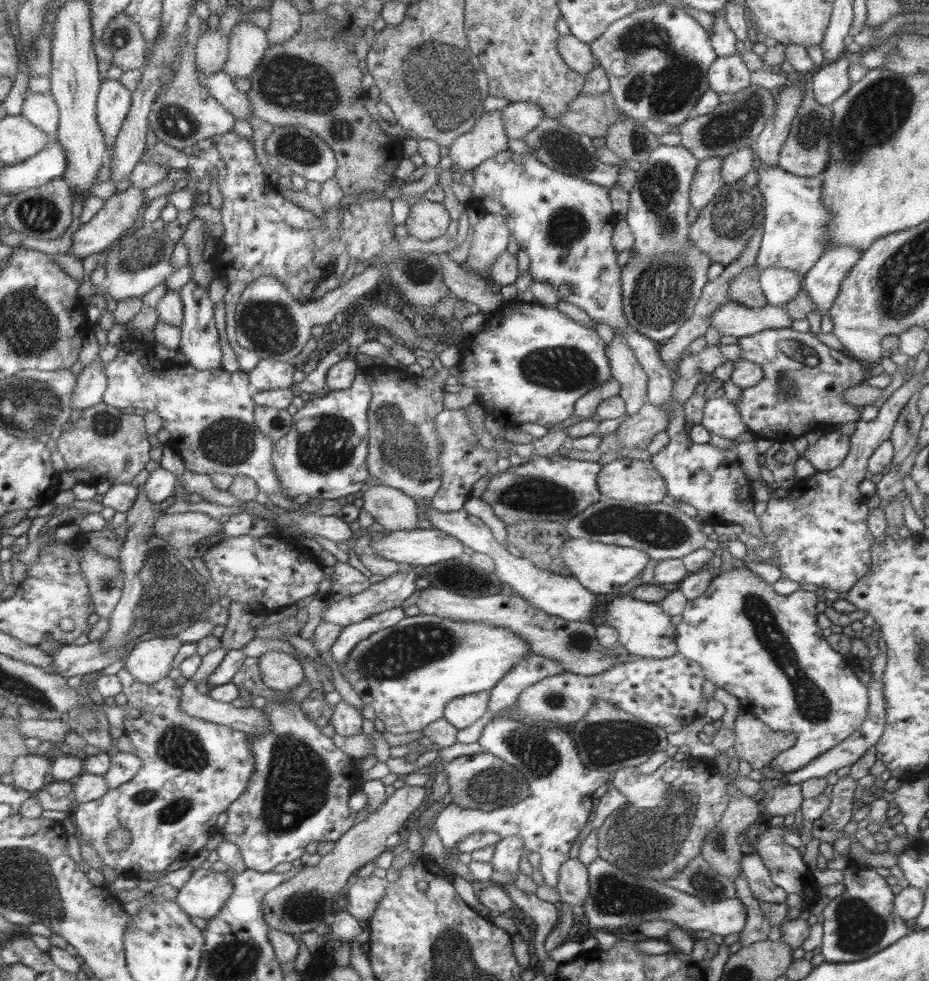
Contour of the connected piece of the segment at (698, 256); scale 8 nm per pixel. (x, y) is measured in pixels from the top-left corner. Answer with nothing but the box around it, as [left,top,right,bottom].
[621,241,711,344]

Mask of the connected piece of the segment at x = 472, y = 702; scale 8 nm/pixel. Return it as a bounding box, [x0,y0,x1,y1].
[442,691,490,730]

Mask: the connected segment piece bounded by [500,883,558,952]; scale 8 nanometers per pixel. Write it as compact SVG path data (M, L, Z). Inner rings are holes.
M513 883L500 886L512 900L512 904L523 910L535 922L536 931L534 933L533 943L534 948L537 948L541 952L545 937L557 922L558 912L556 904L545 902L531 892L522 891L516 888Z

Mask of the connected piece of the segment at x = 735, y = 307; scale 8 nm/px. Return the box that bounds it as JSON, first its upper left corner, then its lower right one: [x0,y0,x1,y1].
[708,300,792,337]

